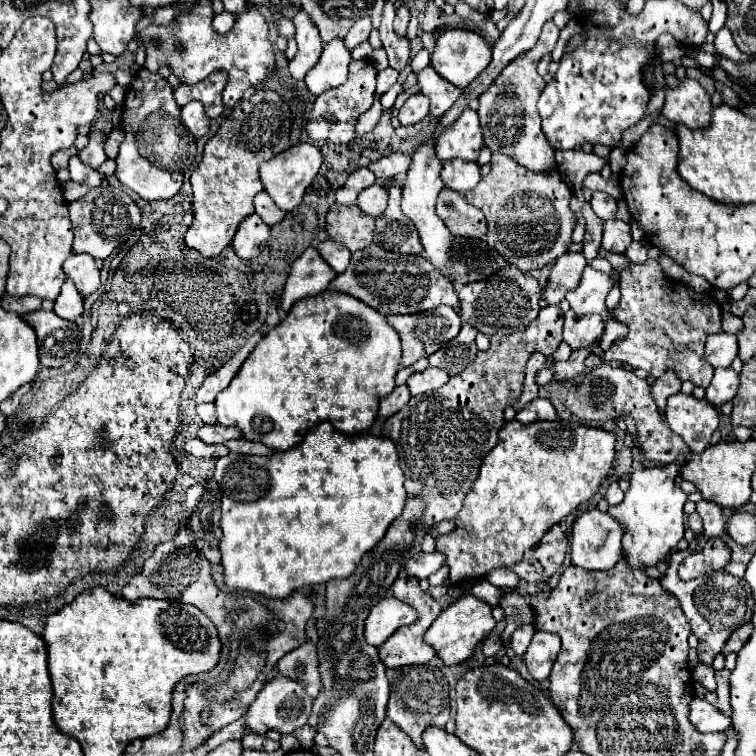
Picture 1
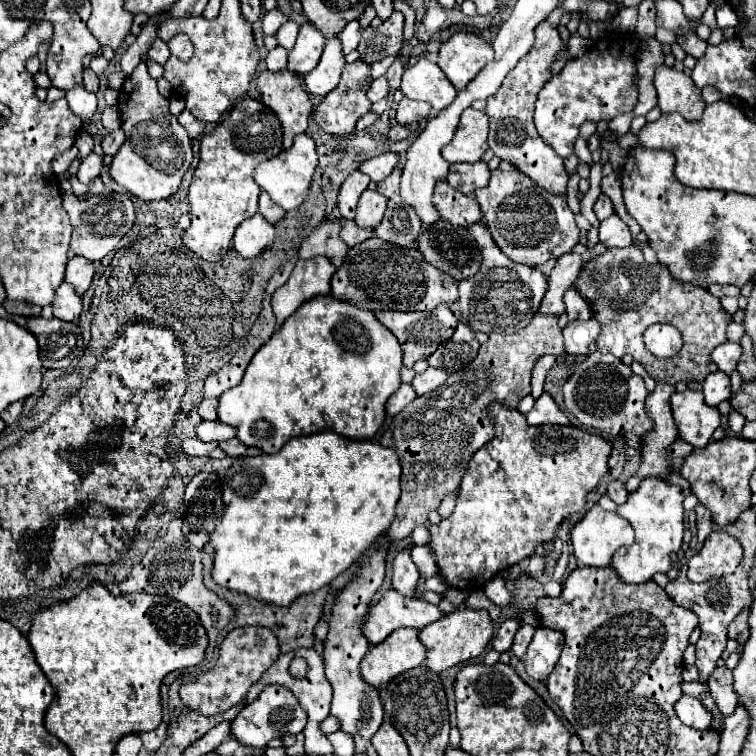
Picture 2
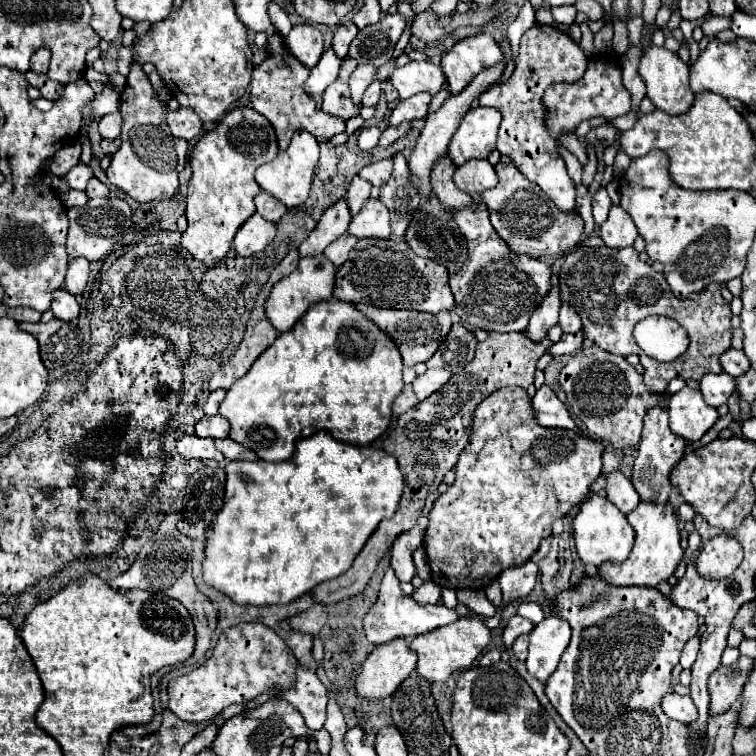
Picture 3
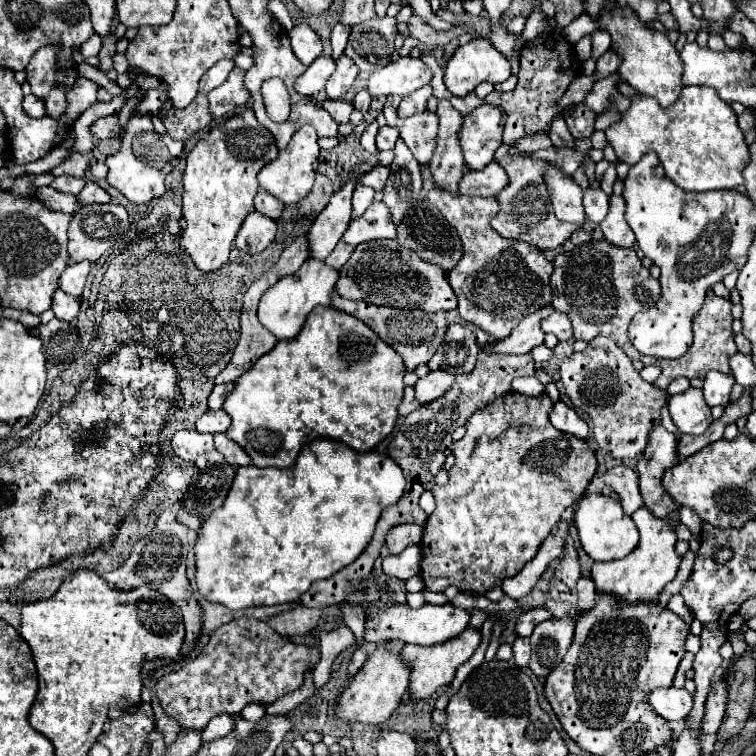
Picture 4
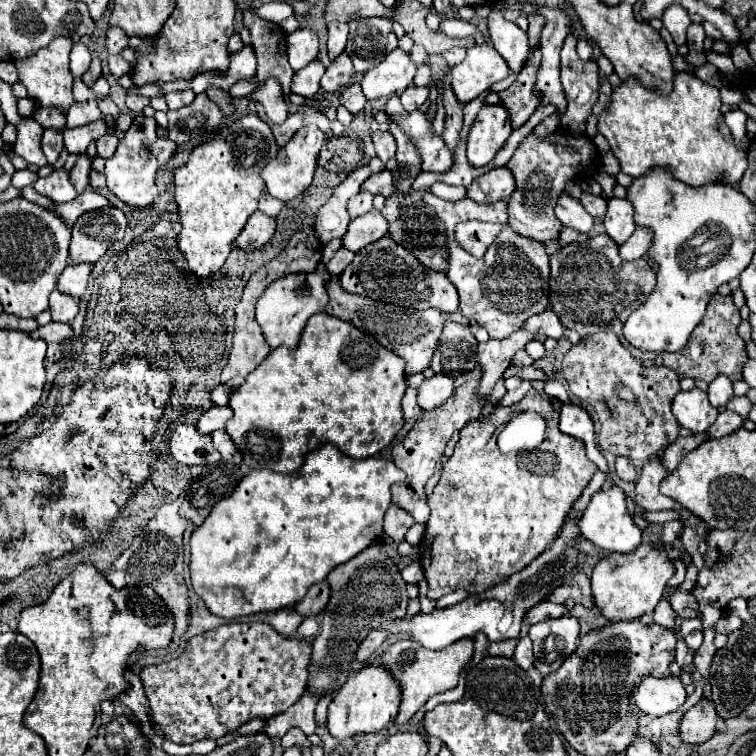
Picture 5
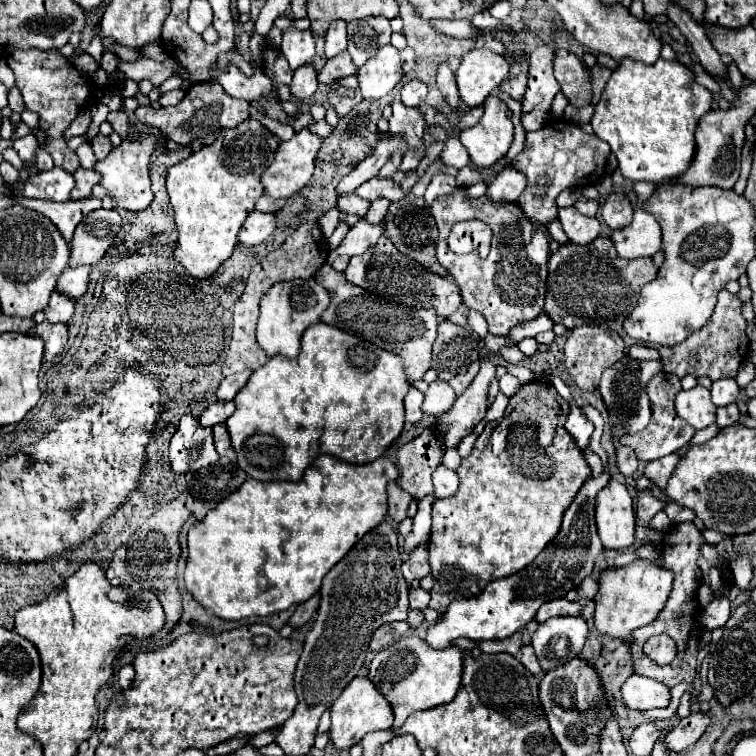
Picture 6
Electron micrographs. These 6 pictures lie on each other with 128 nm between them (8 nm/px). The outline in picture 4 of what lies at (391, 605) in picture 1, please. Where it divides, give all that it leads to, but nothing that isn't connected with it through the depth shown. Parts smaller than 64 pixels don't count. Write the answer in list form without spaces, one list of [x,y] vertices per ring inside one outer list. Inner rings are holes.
[[[408,546],[402,554],[398,554],[398,556],[386,556],[384,558],[384,572],[388,576],[406,580],[412,574],[420,572],[420,560],[422,560],[420,548],[418,546]],[[398,604],[398,606],[386,608],[386,610],[376,610],[374,614],[370,614],[366,618],[364,640],[366,642],[402,640],[402,642],[410,642],[410,644],[430,646],[430,644],[440,644],[444,640],[450,640],[450,638],[458,636],[464,628],[466,628],[466,610],[456,608],[452,604],[446,604],[446,606],[426,604],[418,610],[410,608],[408,604]]]

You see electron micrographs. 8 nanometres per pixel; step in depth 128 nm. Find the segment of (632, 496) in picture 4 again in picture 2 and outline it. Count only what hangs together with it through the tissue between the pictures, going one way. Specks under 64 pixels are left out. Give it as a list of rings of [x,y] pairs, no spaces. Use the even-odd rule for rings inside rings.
[[[614,480],[614,482],[610,482],[608,484],[608,492],[606,492],[616,504],[624,504],[626,502],[626,498],[628,498],[628,492],[626,492],[626,488],[624,488],[624,484],[620,482],[620,480]]]

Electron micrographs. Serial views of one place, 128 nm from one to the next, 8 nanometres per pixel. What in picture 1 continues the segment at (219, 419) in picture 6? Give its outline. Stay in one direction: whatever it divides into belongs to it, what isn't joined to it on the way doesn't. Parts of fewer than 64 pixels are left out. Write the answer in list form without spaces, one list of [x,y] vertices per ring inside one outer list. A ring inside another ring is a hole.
[[[222,424],[202,426],[198,430],[198,438],[206,444],[224,444],[226,440],[234,440],[234,438],[240,438],[240,436],[242,436],[240,428],[226,428]]]

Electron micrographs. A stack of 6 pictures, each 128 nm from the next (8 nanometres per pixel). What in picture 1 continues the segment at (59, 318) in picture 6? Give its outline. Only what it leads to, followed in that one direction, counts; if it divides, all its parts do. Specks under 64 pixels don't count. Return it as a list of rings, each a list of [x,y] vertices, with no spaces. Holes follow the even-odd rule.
[[[66,280],[60,296],[54,300],[54,312],[64,320],[74,320],[82,314],[82,296],[78,294],[72,280]]]

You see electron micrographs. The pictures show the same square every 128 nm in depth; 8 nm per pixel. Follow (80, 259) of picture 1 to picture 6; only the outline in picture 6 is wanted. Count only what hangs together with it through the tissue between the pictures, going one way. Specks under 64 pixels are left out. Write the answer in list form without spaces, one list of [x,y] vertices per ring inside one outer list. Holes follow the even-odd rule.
[[[80,266],[80,268],[66,268],[62,272],[62,276],[58,278],[56,292],[66,294],[72,300],[78,300],[88,288],[88,274],[90,274],[90,268],[84,268],[84,266]]]

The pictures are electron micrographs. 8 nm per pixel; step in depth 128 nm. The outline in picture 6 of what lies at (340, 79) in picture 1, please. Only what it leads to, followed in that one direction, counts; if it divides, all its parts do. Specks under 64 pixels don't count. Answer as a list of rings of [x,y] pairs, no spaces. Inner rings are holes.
[[[304,64],[298,70],[294,70],[294,78],[290,82],[290,90],[292,96],[300,102],[306,102],[312,98],[312,94],[318,88],[318,80],[316,80],[316,68],[312,64]]]

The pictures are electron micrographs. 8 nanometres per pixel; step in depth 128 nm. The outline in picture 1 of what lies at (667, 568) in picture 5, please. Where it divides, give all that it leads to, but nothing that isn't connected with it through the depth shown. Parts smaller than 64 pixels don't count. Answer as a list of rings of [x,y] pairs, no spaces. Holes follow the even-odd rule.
[[[680,456],[680,460],[666,466],[636,470],[630,476],[630,488],[624,500],[608,508],[608,514],[616,518],[624,528],[624,538],[622,538],[624,558],[632,568],[644,570],[648,566],[656,566],[684,538],[686,526],[684,526],[682,508],[688,500],[688,494],[684,494],[682,488],[676,484],[676,476],[682,464],[684,464],[684,456]]]

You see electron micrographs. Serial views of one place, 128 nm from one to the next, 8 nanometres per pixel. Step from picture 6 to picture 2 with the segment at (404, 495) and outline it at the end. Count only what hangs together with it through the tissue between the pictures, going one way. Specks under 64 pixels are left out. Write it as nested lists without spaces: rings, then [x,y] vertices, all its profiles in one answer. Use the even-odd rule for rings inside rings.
[[[400,550],[392,564],[392,588],[408,598],[416,598],[418,578],[420,578],[420,572],[410,560],[410,552]]]

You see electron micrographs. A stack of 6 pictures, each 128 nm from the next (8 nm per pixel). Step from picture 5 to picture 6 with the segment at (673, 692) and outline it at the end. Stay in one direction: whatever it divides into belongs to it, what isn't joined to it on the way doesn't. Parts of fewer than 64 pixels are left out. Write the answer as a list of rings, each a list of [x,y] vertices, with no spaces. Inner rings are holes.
[[[634,674],[622,686],[622,698],[630,710],[666,708],[670,704],[670,690],[658,680]]]

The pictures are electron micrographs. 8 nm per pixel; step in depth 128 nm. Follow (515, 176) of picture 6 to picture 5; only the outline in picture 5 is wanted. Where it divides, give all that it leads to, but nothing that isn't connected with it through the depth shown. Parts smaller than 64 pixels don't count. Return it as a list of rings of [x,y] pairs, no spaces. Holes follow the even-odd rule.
[[[502,166],[502,168],[492,168],[490,172],[476,178],[466,188],[466,192],[468,192],[468,198],[480,204],[490,204],[498,200],[508,200],[514,188],[516,188],[516,182],[512,178],[512,172],[508,172],[508,168]]]

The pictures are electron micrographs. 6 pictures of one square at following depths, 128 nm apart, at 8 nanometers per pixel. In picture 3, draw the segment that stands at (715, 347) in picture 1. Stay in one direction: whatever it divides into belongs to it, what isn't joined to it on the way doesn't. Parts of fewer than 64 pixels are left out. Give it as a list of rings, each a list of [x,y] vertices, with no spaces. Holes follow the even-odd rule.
[[[728,348],[726,352],[722,352],[720,364],[722,364],[722,370],[726,374],[730,374],[732,378],[738,378],[740,374],[744,374],[750,368],[750,362],[744,356],[744,352],[742,350],[734,350],[734,348]]]

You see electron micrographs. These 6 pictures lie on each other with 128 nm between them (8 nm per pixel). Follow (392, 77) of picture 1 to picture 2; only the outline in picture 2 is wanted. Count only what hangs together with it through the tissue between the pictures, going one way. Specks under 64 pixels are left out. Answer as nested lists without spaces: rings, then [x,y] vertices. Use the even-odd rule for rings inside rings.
[[[382,76],[382,78],[376,78],[376,80],[372,82],[370,90],[368,90],[368,98],[370,98],[370,102],[378,102],[378,100],[386,98],[388,94],[390,94],[390,86],[388,86],[388,80],[386,80],[386,76]]]

